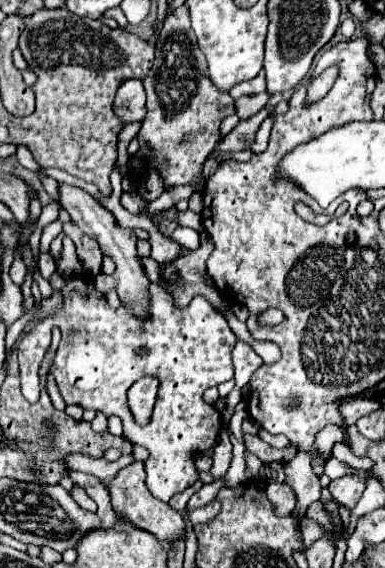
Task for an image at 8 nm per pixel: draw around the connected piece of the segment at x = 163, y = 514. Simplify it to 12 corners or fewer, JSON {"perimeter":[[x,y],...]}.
{"perimeter":[[135,460],[107,484],[113,510],[159,540],[185,534],[183,518],[145,486]]}

